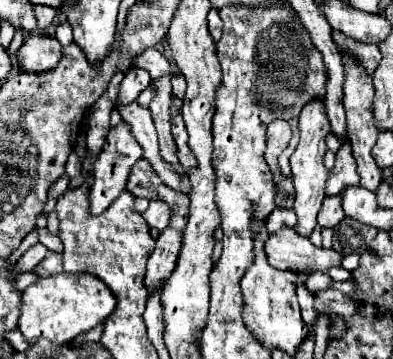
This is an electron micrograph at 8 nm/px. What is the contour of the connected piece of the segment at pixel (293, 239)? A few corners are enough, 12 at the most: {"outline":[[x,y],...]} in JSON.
{"outline":[[292,228],[270,234],[268,262],[280,270],[340,266],[344,254],[318,248]]}

